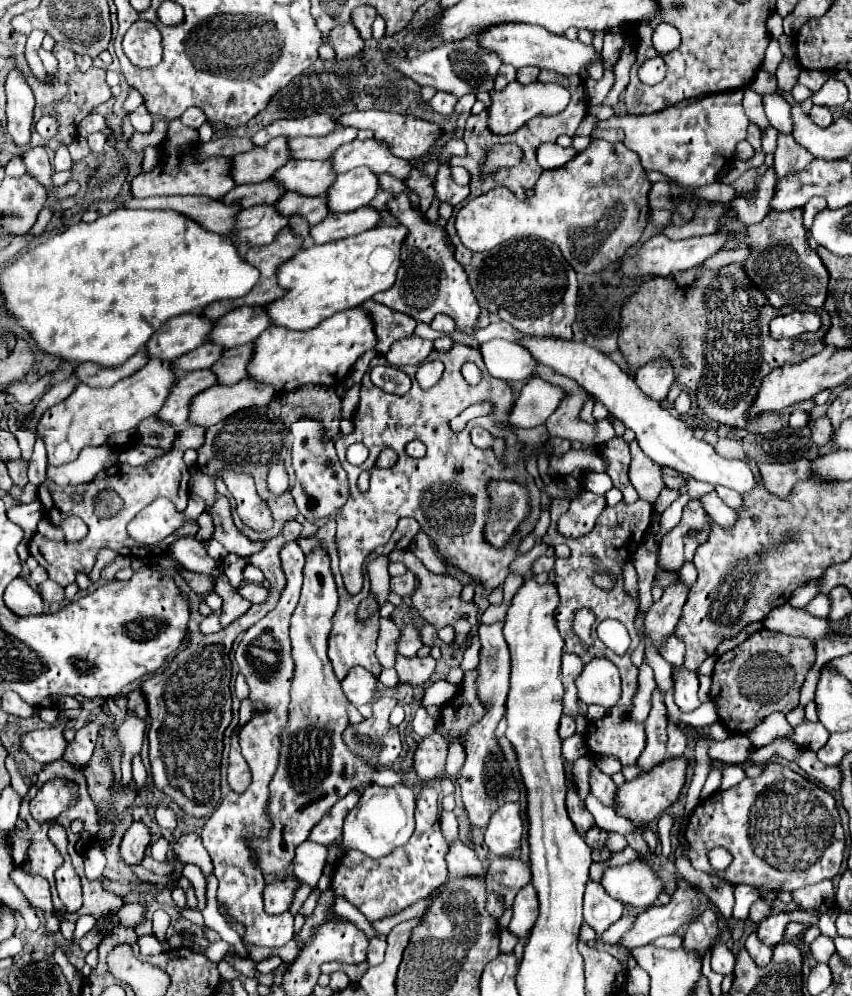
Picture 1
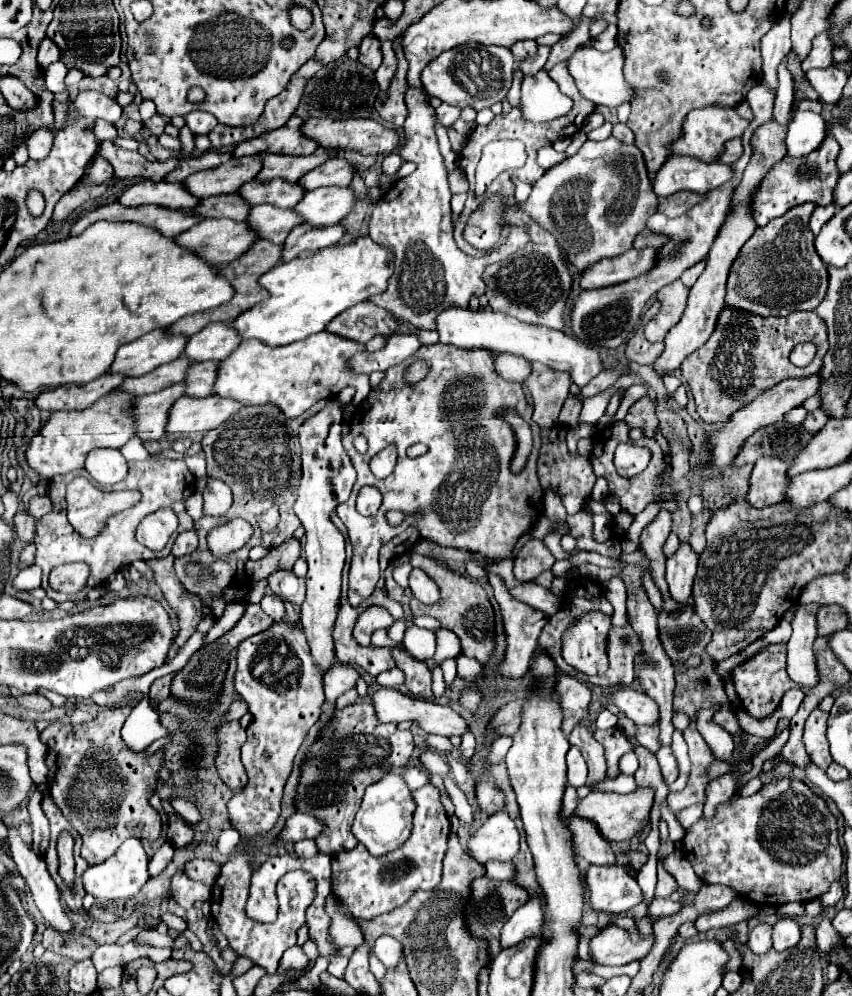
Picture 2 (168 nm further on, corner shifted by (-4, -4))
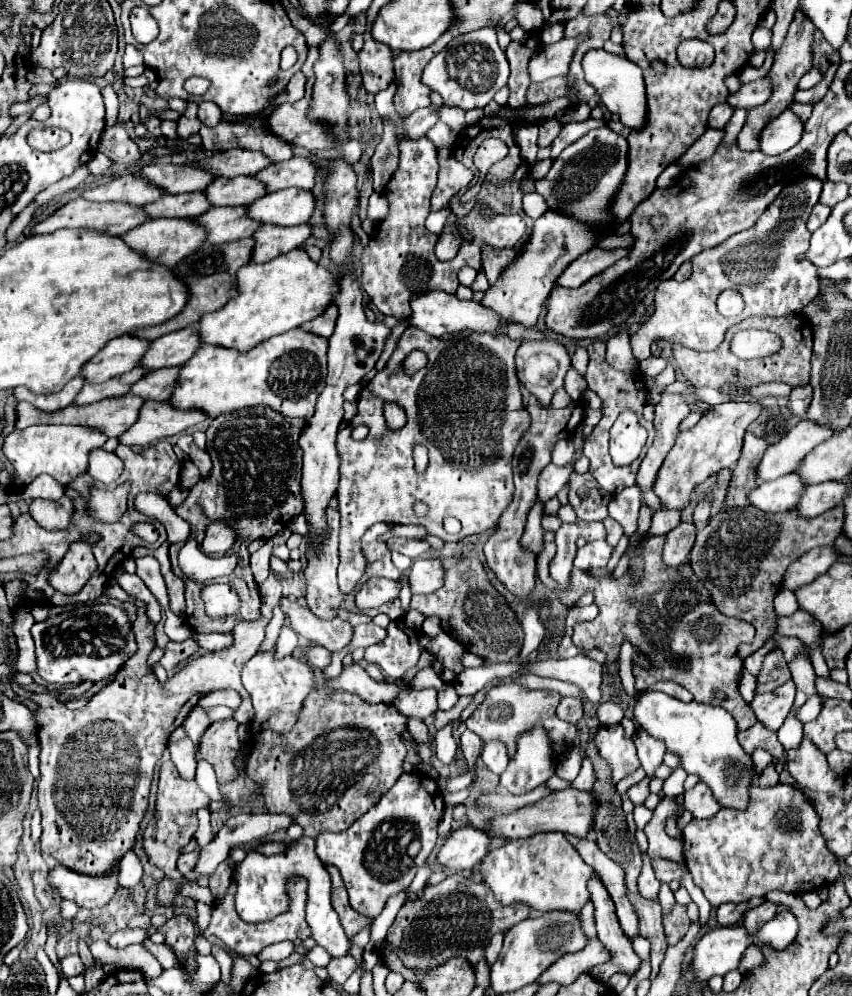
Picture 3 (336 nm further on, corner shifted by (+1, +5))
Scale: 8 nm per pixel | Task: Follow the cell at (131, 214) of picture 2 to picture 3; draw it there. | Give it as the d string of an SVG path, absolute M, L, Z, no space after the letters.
M77 197L73 201L69 201L65 207L61 207L59 211L55 211L51 217L47 217L45 221L35 225L35 233L53 233L57 229L63 227L91 227L91 229L101 229L101 231L109 231L109 233L117 233L123 235L139 225L143 225L145 221L149 221L151 217L145 213L143 207L135 207L135 205L127 205L121 201L107 201L107 203L97 203L97 201L87 201L83 197Z

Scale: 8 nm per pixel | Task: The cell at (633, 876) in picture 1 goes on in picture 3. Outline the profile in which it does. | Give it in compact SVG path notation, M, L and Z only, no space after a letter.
M537 833L527 839L509 841L503 847L493 847L481 861L481 873L503 905L527 903L539 911L579 913L591 901L587 883L593 877L593 869L579 857L563 833Z

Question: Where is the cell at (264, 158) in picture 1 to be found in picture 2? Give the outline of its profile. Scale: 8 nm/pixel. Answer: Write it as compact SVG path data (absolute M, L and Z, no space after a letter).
M258 156L230 158L228 162L216 168L190 174L184 180L184 188L196 198L208 198L216 194L234 194L244 182L256 178L256 170L260 170Z

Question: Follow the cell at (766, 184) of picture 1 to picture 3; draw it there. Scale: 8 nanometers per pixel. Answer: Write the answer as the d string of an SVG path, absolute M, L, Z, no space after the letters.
M799 9L793 17L793 23L789 27L789 33L785 37L785 43L779 51L779 55L775 57L775 63L769 71L769 77L773 81L773 95L771 99L765 103L765 105L759 105L759 107L753 107L747 115L747 121L737 137L737 145L739 149L743 151L759 151L759 133L763 131L763 125L767 125L767 121L779 117L779 113L783 113L785 109L791 107L793 99L795 99L795 93L797 93L797 85L799 85L799 79L813 67L813 33L815 33L815 25L811 25L811 19L803 17L803 11Z

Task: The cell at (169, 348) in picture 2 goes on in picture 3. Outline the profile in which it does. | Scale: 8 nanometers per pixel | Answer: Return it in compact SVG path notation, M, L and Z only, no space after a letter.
M131 335L111 339L111 343L107 343L105 349L97 353L81 373L87 377L87 383L103 383L115 375L123 375L139 365L139 357L147 353L147 345L151 345L151 341Z

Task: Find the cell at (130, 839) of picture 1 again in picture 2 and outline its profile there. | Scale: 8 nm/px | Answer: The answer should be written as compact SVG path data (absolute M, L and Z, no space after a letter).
M136 838L126 840L112 858L108 858L102 864L90 866L82 874L82 884L86 894L92 894L98 904L108 904L112 900L126 900L136 896L140 888L146 884L146 880L148 880L148 856L142 848L142 842Z

